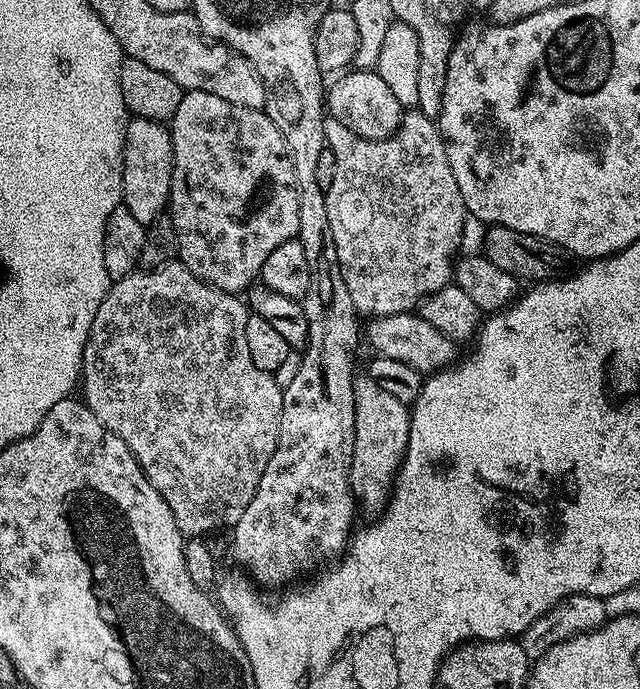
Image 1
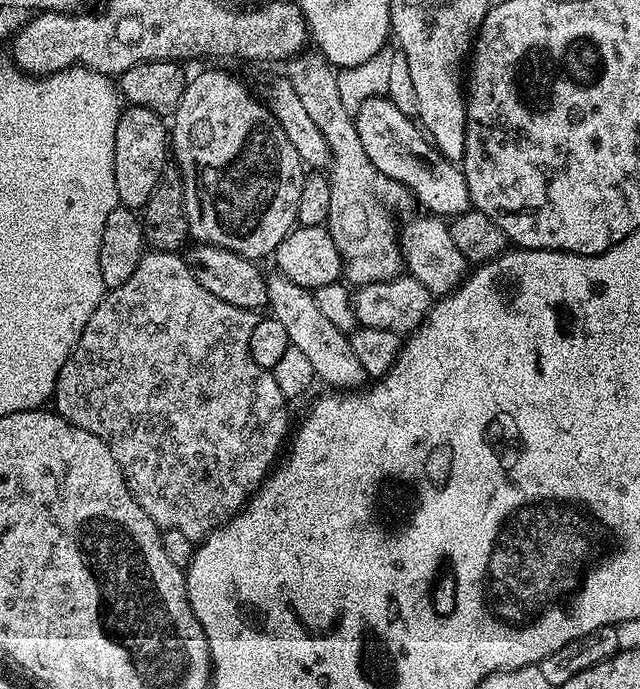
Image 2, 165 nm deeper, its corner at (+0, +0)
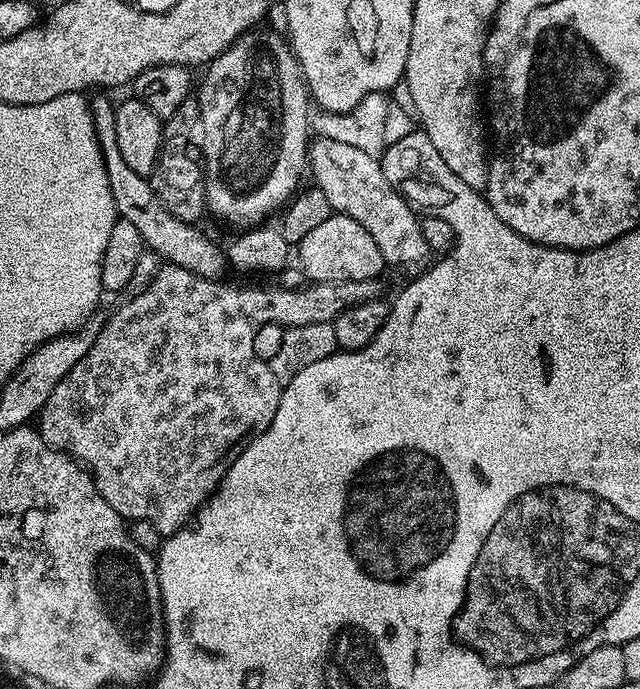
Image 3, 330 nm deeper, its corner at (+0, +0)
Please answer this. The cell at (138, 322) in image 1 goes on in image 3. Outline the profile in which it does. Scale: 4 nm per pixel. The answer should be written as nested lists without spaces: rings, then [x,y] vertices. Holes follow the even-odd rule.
[[[165,263],[163,267],[157,271],[155,278],[146,285],[146,287],[139,289],[112,317],[107,321],[103,321],[100,333],[96,335],[96,340],[90,346],[90,350],[82,358],[82,362],[78,362],[72,367],[71,370],[66,374],[66,378],[62,378],[62,382],[58,382],[58,386],[54,386],[54,390],[50,394],[50,398],[46,398],[44,407],[40,409],[38,413],[38,431],[40,437],[42,437],[46,443],[49,444],[51,448],[57,448],[60,452],[67,452],[69,456],[74,460],[80,461],[81,464],[85,465],[89,472],[92,473],[92,477],[96,480],[96,489],[102,494],[102,498],[106,498],[106,502],[112,504],[114,511],[119,512],[121,516],[127,518],[129,521],[134,520],[145,520],[150,522],[157,528],[162,534],[171,534],[180,531],[181,528],[185,527],[195,517],[196,513],[199,512],[203,504],[206,504],[211,498],[213,492],[220,487],[220,480],[225,474],[225,469],[223,467],[216,468],[220,463],[223,465],[225,461],[229,459],[230,454],[237,451],[238,446],[243,445],[245,442],[252,439],[253,436],[259,436],[260,433],[266,431],[270,426],[270,422],[274,418],[276,413],[276,407],[280,401],[280,393],[282,391],[282,384],[276,380],[274,374],[269,370],[263,370],[263,372],[240,372],[240,363],[243,362],[244,356],[246,358],[252,356],[252,351],[254,350],[254,334],[258,334],[258,330],[262,326],[267,324],[283,324],[285,326],[295,325],[295,324],[308,324],[308,323],[318,323],[320,321],[333,321],[340,312],[344,311],[346,308],[352,308],[356,304],[365,304],[371,300],[381,299],[385,295],[383,279],[377,278],[375,280],[340,280],[337,284],[334,282],[322,282],[317,284],[315,282],[305,283],[303,287],[300,288],[283,288],[281,286],[274,286],[274,288],[235,288],[232,284],[224,284],[220,280],[207,280],[202,278],[198,274],[194,274],[190,270],[185,268],[179,268],[176,264]]]

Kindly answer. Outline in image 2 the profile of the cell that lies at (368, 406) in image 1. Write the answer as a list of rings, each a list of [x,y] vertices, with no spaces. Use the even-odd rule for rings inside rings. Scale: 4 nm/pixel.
[[[279,274],[269,275],[268,303],[272,308],[271,315],[290,334],[290,345],[302,350],[309,359],[315,375],[326,383],[333,384],[336,390],[356,390],[369,379],[366,370],[362,370],[362,362],[358,362],[358,354],[354,354],[349,333],[343,332],[326,318],[315,302],[313,293],[307,288],[290,282],[290,278]]]

